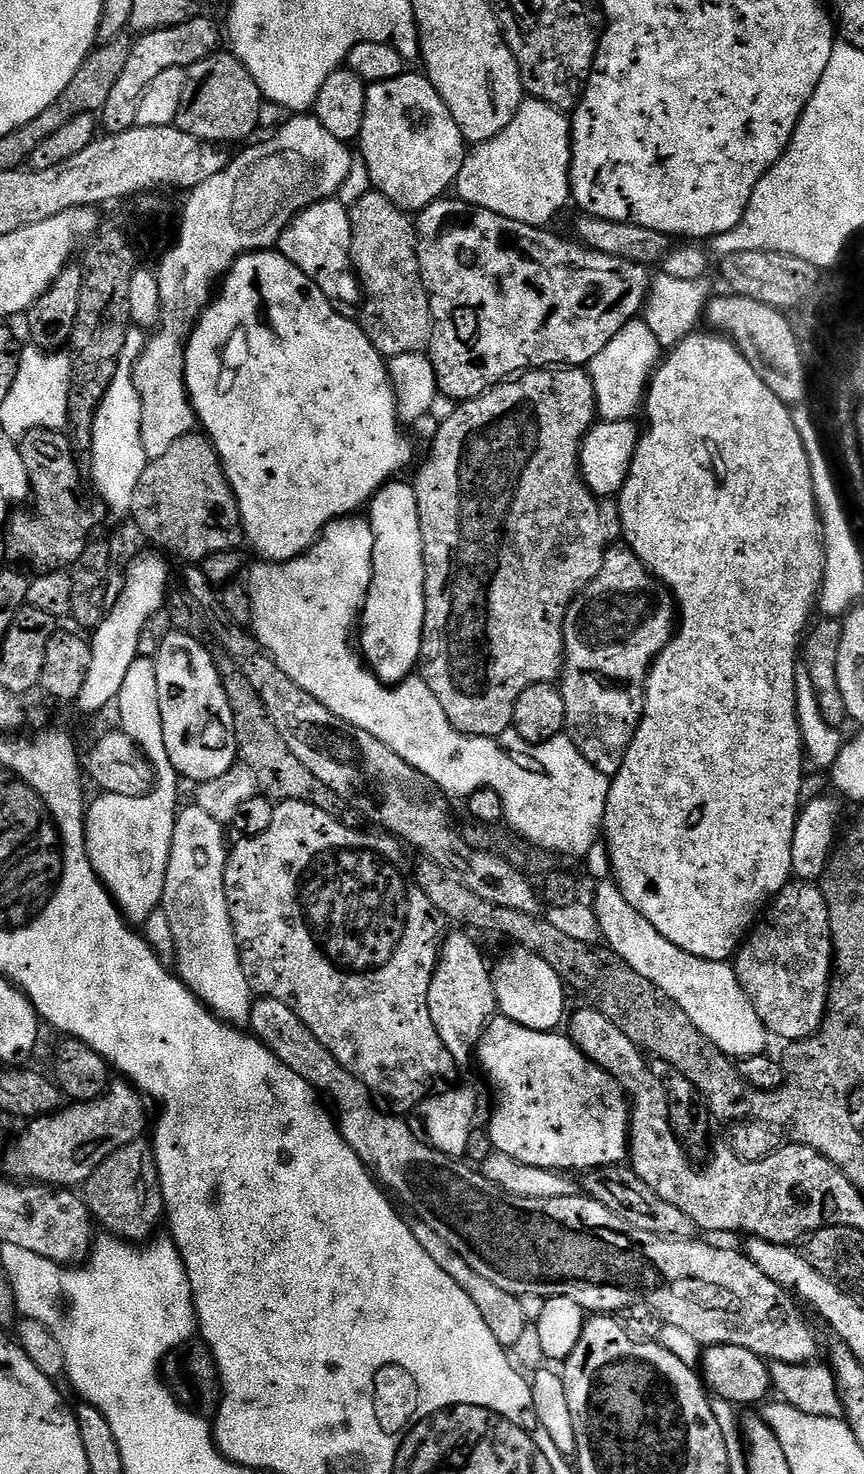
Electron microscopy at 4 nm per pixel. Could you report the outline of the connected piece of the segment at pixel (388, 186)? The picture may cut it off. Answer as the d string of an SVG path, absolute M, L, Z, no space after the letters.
M405 74L367 85L366 110L358 137L358 156L364 159L372 183L369 185L409 214L419 214L455 185L466 155L466 141L458 122L446 110L446 102L442 102L427 75L419 75Z

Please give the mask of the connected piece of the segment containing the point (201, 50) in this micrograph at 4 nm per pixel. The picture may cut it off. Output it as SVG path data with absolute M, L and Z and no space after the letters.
M197 18L190 22L182 22L178 26L170 26L162 30L143 33L133 43L130 59L118 77L118 83L110 89L110 98L106 98L106 106L102 110L102 128L105 133L115 134L137 127L138 106L142 103L142 94L146 94L146 86L162 74L162 70L171 68L188 69L191 64L202 62L208 56L215 56L222 48L222 28L215 19Z

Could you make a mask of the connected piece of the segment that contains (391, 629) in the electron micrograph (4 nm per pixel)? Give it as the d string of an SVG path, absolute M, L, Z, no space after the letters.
M396 478L383 484L372 499L366 516L374 530L374 558L372 559L372 581L368 597L364 600L362 615L358 621L358 648L365 664L377 678L391 686L407 680L417 671L422 650L422 634L426 618L424 597L424 547L422 526L418 518L418 498L411 483L403 484Z

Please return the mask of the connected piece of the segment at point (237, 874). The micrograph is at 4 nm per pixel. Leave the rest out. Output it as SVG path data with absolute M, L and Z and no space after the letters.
M293 800L279 801L274 810L274 822L270 826L270 830L266 830L266 834L246 836L237 839L238 842L236 845L234 843L231 845L228 853L228 861L224 867L224 893L226 894L226 902L230 910L230 922L234 926L234 938L238 946L242 970L246 974L246 982L252 987L253 993L257 997L269 996L278 1002L282 1002L286 1006L290 1006L290 1010L294 1010L294 1014L298 1014L301 1022L308 1027L310 1034L314 1034L314 1038L318 1038L318 1042L322 1042L322 1046L326 1046L326 1050L330 1050L330 1054L334 1054L334 1058L338 1058L340 1065L346 1070L350 1070L350 1074L354 1074L354 1078L358 1078L364 1083L365 1089L370 1093L371 1099L379 1111L389 1114L408 1114L404 1112L410 1111L411 1108L412 1111L419 1109L420 1105L428 1097L435 1096L445 1091L446 1086L452 1086L457 1083L456 1068L458 1068L458 1061L450 1054L450 1050L446 1050L442 1038L438 1038L438 1030L434 1030L434 1022L430 1022L430 1006L428 1005L430 982L432 981L436 964L440 960L440 945L446 935L446 928L440 925L442 923L442 917L437 912L436 907L430 902L430 898L426 898L426 894L422 894L422 890L416 884L413 865L411 863L408 865L408 856L404 853L406 851L405 845L391 834L385 834L380 830L372 830L376 832L359 832L358 829L351 828L348 824L343 824L344 822L341 817L332 816L326 810L318 810L318 806L310 806L306 802L294 802Z

